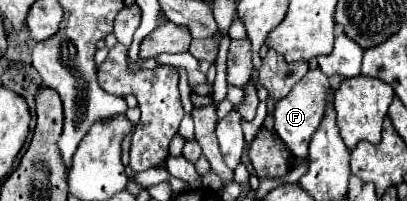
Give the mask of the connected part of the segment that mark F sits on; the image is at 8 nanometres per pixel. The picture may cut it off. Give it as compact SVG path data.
M313 69L299 83L295 83L295 87L289 91L289 95L285 95L283 99L279 99L275 103L275 113L273 113L275 131L295 157L301 157L301 159L307 157L307 147L309 147L311 135L321 125L327 89L331 89L331 79L327 75L323 75L319 69Z

